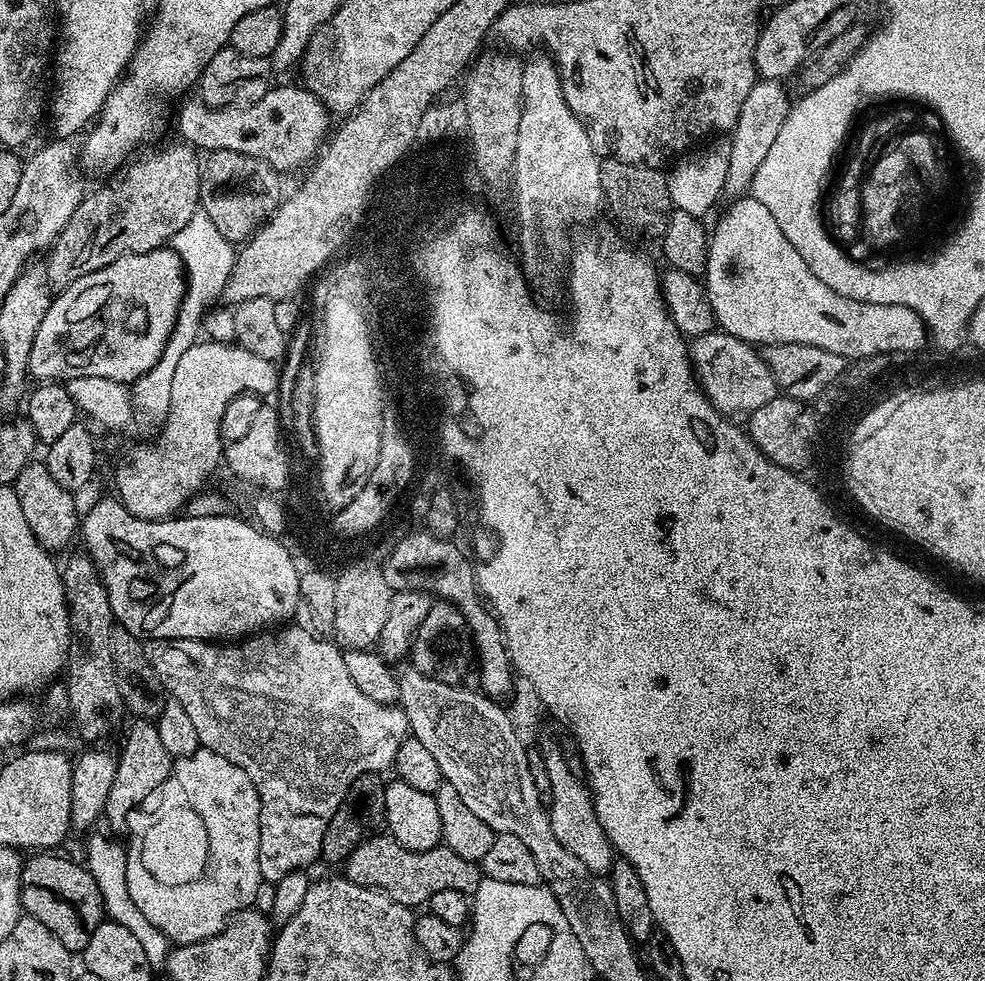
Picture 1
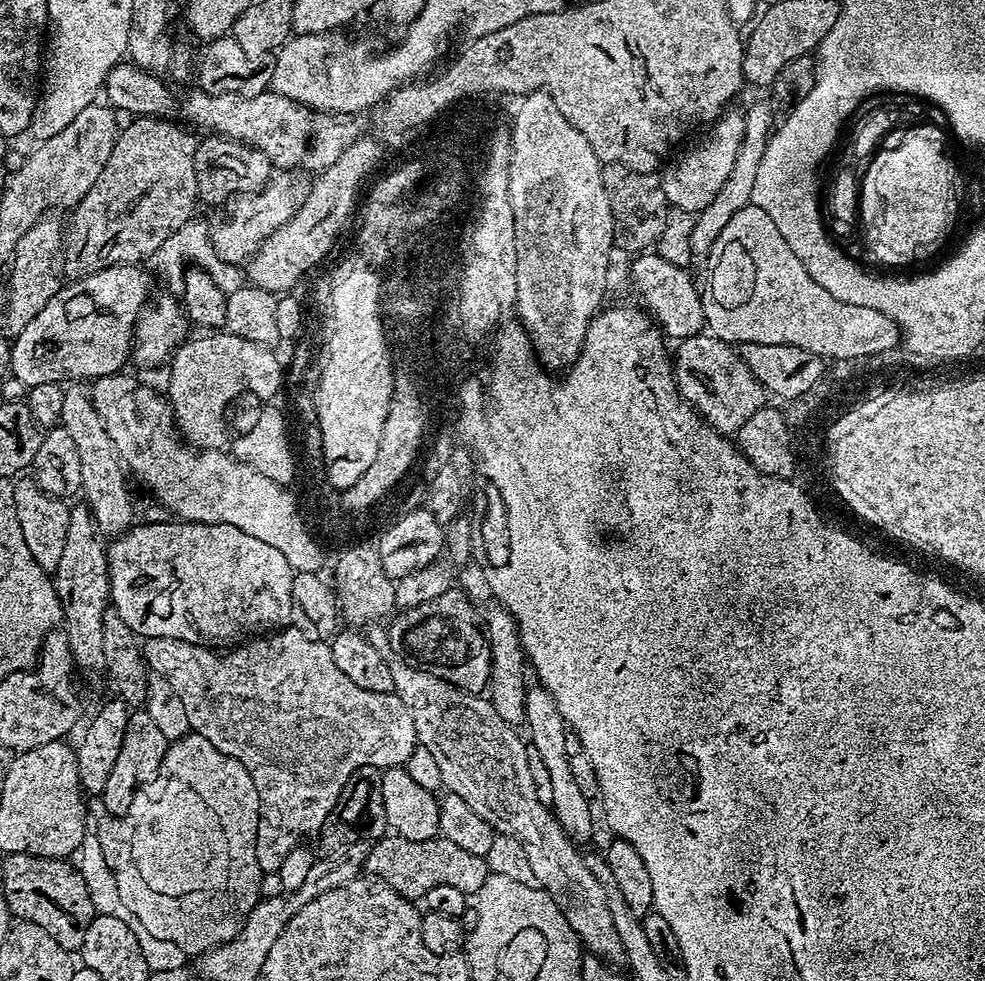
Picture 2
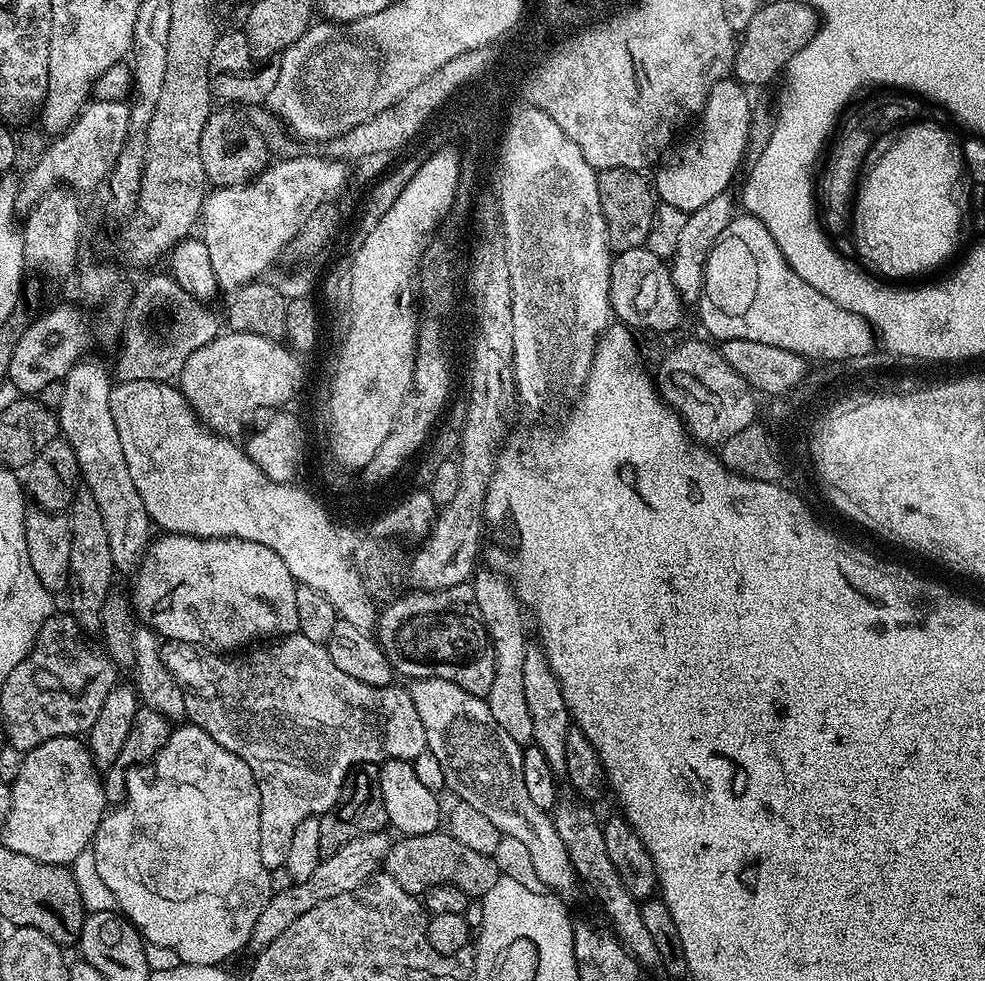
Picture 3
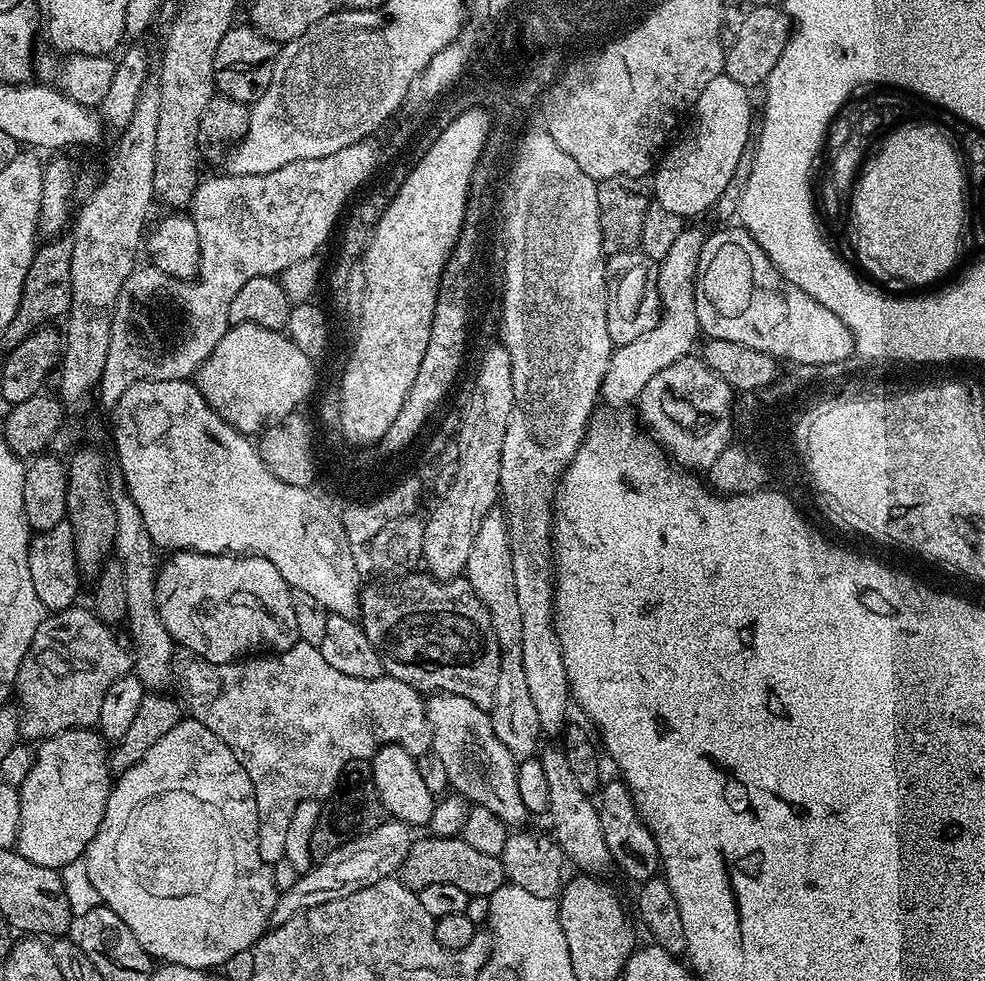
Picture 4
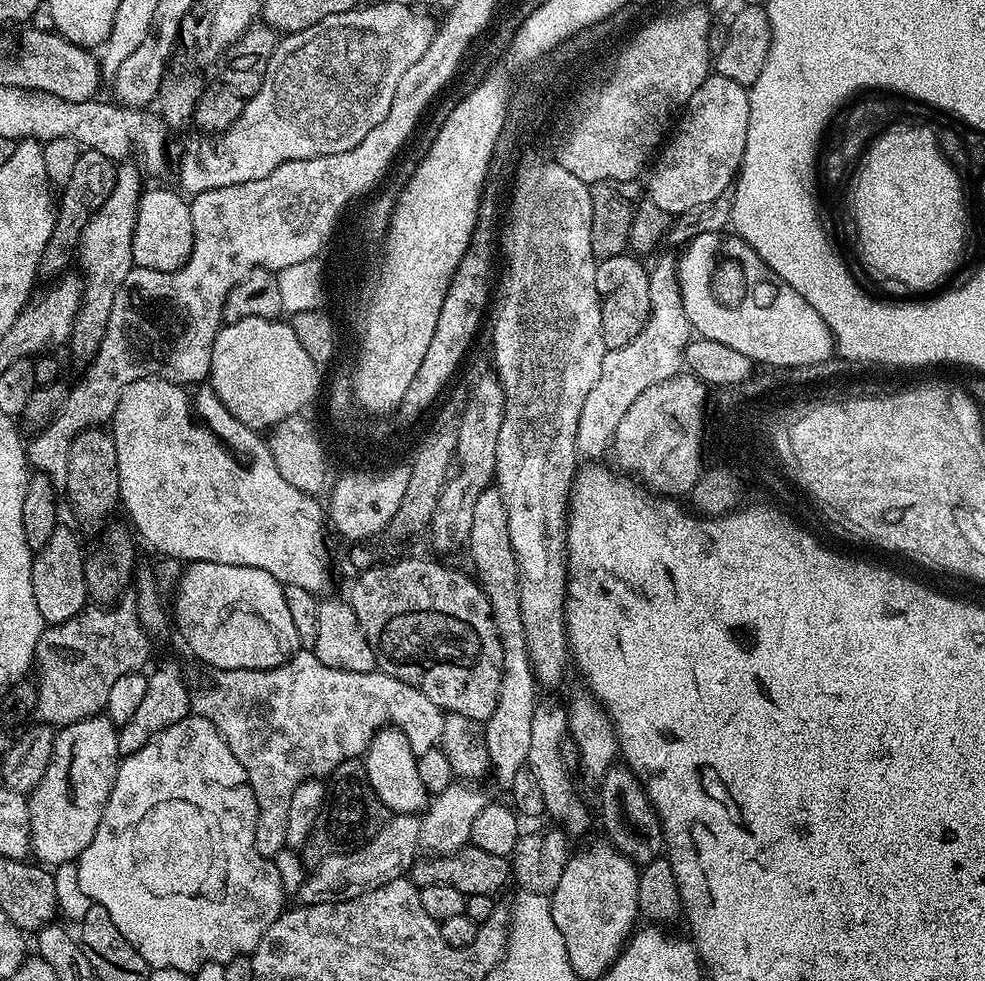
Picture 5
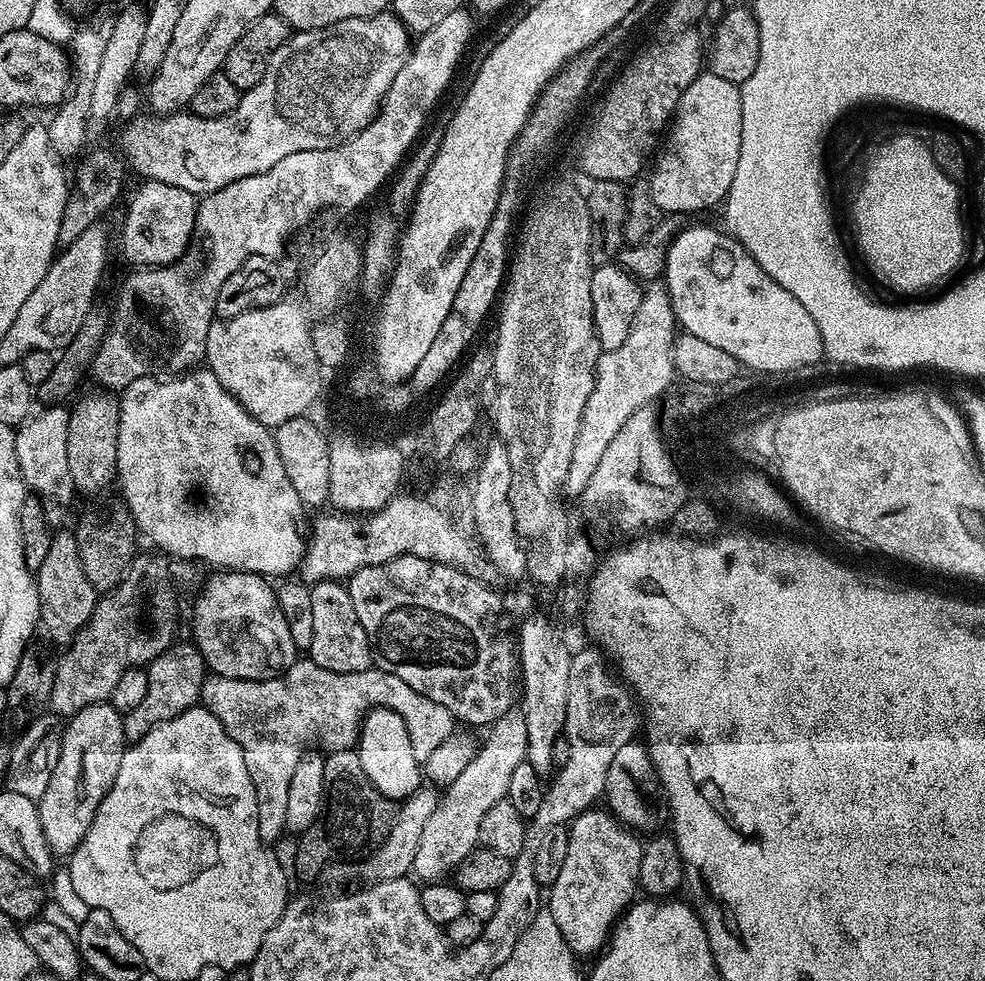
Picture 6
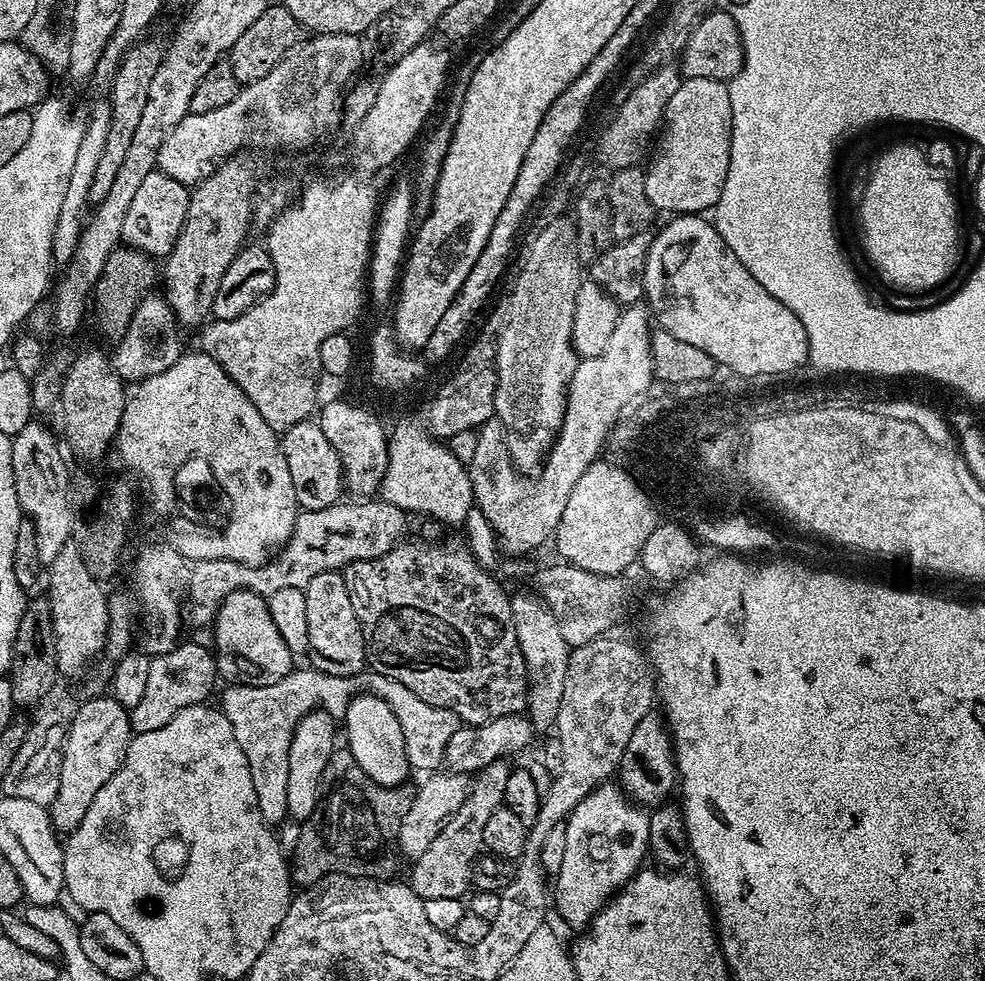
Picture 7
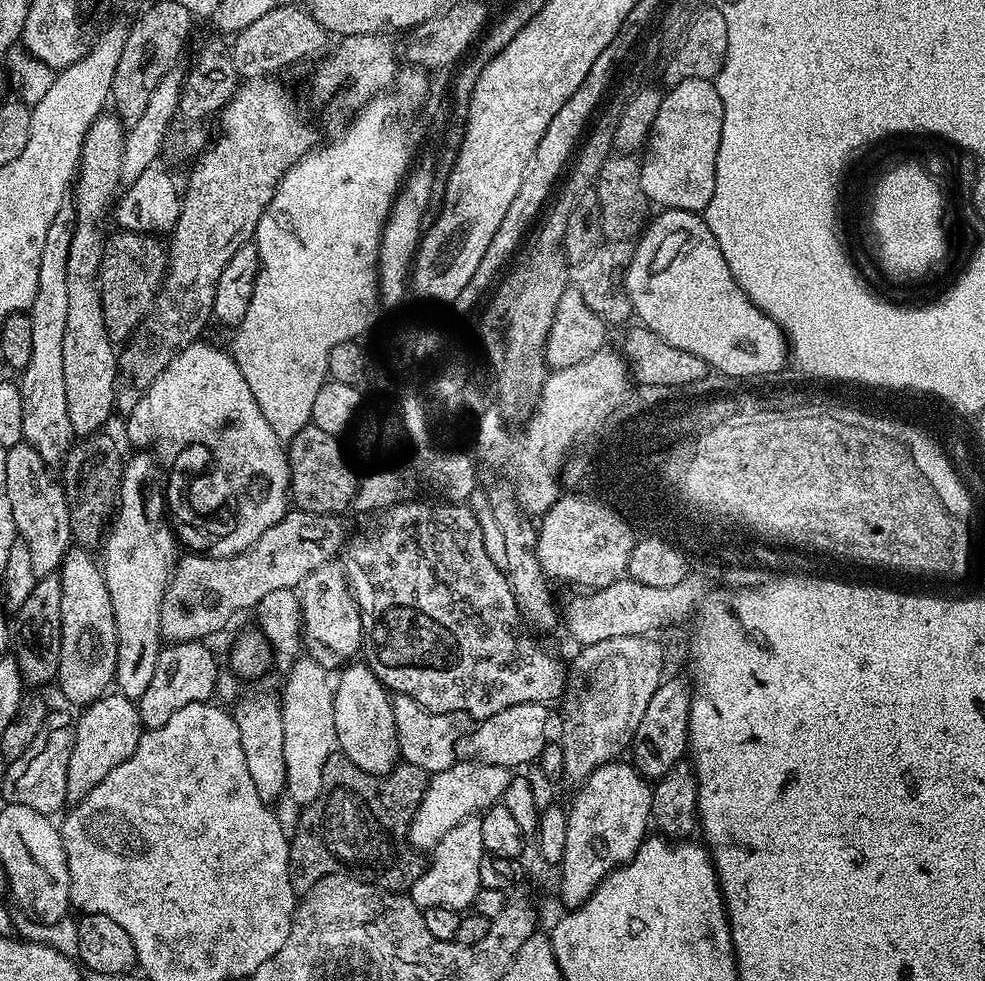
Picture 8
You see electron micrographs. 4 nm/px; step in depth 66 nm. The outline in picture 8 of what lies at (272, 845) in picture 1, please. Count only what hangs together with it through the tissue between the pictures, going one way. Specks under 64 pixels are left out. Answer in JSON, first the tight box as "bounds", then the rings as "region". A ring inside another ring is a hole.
{"bounds":[234,694,474,802],"region":[[[399,694],[392,696],[392,709],[403,763],[418,766],[429,774],[441,772],[451,764],[457,763],[456,747],[461,738],[472,731],[474,727],[472,717],[465,712],[431,712],[418,702],[414,702],[414,698]],[[275,695],[273,697],[248,696],[245,700],[244,698],[245,696],[234,708],[238,734],[242,738],[242,754],[246,754],[246,766],[250,770],[250,778],[254,778],[254,787],[258,790],[258,798],[276,802],[286,792],[284,786],[286,782],[284,731],[282,730],[280,701]]]}

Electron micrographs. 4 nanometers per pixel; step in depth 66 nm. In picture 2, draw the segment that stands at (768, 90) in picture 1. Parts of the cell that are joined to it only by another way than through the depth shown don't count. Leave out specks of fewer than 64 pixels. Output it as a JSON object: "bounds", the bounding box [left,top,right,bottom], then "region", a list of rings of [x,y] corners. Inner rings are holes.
{"bounds":[690,104,774,257],"region":[[[756,104],[752,109],[747,109],[744,112],[744,137],[742,146],[738,150],[738,158],[734,158],[734,170],[730,170],[730,175],[727,176],[722,190],[718,190],[714,202],[710,202],[710,206],[695,213],[694,234],[690,234],[690,250],[693,257],[707,257],[718,234],[722,234],[722,230],[726,230],[726,222],[730,222],[730,218],[734,218],[734,214],[738,214],[738,210],[742,210],[747,204],[752,203],[754,178],[758,178],[758,166],[762,162],[762,154],[766,154],[768,138],[774,131],[771,108],[773,105],[768,104]]]}

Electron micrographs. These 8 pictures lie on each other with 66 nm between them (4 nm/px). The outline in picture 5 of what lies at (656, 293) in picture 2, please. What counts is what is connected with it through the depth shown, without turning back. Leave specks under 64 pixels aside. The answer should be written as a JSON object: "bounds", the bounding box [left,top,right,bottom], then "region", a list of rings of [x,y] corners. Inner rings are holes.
{"bounds":[596,254,650,350],"region":[[[632,254],[615,256],[596,265],[596,285],[602,306],[602,338],[609,350],[626,346],[644,329],[650,314],[649,269]]]}

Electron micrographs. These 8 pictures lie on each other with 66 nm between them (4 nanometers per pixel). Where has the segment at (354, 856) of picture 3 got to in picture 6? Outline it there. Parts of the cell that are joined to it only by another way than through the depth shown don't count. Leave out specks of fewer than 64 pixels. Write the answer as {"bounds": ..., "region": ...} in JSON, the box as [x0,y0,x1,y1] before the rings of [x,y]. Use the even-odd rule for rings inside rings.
{"bounds":[322,787,438,884],"region":[[[420,787],[414,795],[399,805],[390,834],[372,855],[363,857],[359,862],[329,864],[322,873],[323,879],[328,879],[332,884],[344,884],[347,880],[364,879],[360,881],[375,882],[407,877],[412,870],[414,854],[418,854],[418,842],[422,842],[422,830],[425,829],[426,822],[430,822],[430,814],[434,814],[437,803],[438,792],[435,787]]]}

